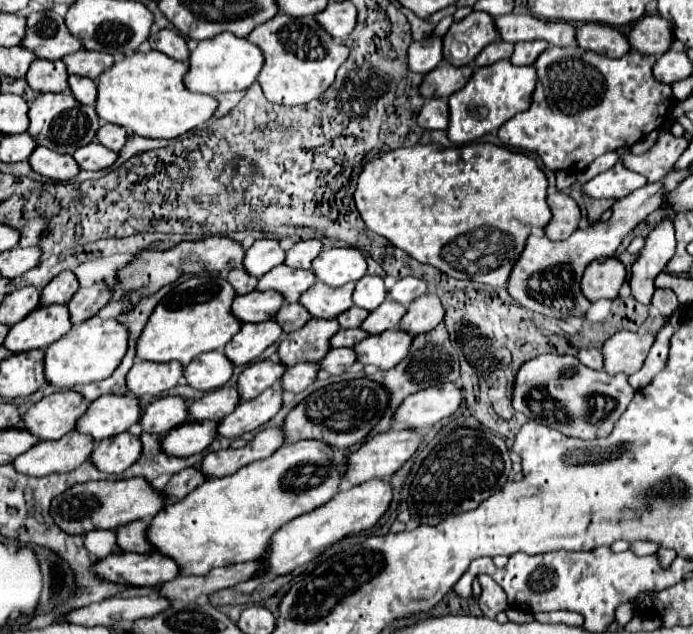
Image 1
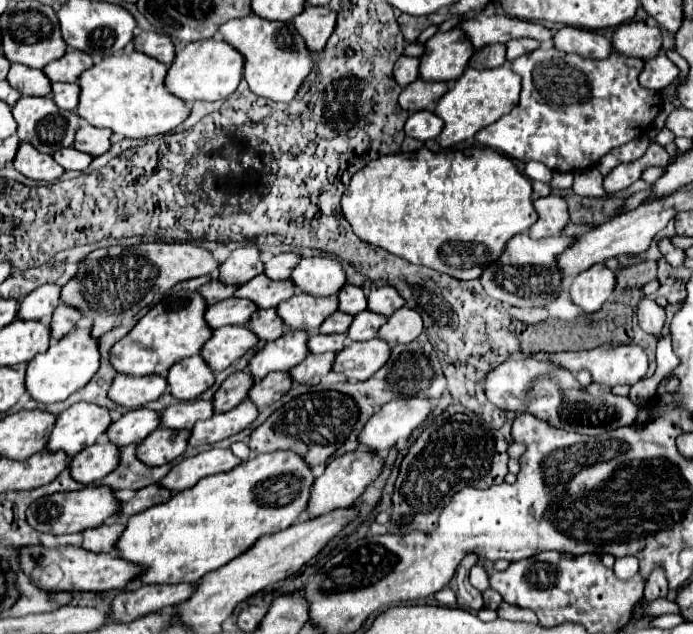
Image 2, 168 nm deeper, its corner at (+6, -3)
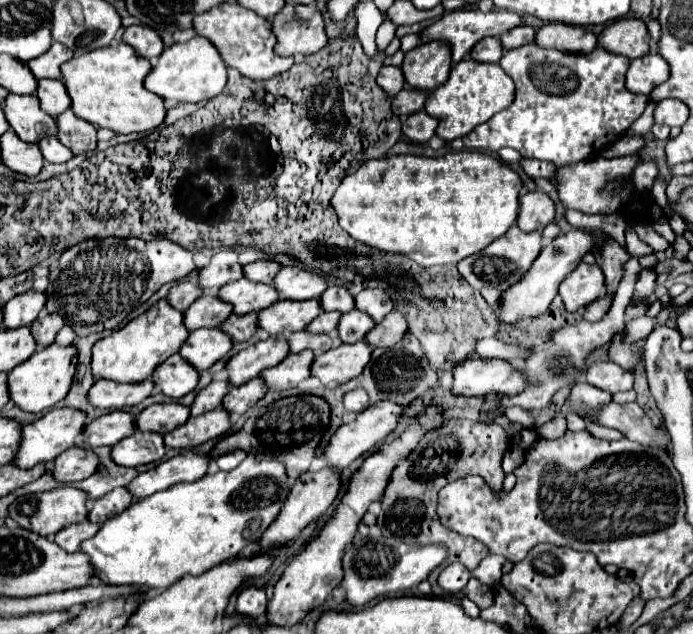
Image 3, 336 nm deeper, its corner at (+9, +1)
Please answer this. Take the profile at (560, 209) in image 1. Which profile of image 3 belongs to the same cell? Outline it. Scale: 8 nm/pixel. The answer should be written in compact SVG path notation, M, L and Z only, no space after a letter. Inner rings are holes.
M530 191L520 195L520 211L516 225L522 231L542 231L554 221L554 203L544 191Z

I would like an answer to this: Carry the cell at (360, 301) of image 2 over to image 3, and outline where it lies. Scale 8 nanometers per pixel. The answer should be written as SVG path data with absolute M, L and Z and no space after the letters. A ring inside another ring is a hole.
M330 285L330 287L320 295L320 307L322 307L322 311L348 313L348 311L354 309L354 297L348 293L346 287Z

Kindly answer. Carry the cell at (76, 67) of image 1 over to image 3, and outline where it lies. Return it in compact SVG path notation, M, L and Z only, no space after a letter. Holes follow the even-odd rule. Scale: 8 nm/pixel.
M52 43L52 47L44 55L28 61L26 65L30 67L36 79L60 79L60 65L72 59L72 55L74 53L68 47L60 43Z

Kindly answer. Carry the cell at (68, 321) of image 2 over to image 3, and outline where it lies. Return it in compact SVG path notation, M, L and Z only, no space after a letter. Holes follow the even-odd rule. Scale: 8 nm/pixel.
M42 311L40 317L32 323L32 337L36 337L36 343L40 347L48 347L54 343L54 335L58 333L58 329L64 325L64 319L56 313L46 313Z

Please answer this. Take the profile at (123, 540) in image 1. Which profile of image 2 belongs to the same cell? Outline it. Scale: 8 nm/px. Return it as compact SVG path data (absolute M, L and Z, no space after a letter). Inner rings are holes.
M119 517L110 518L101 525L101 527L95 527L95 529L87 529L83 533L83 547L93 551L93 553L107 553L107 555L115 555L119 557L119 551L117 551L117 541L125 529L128 518Z

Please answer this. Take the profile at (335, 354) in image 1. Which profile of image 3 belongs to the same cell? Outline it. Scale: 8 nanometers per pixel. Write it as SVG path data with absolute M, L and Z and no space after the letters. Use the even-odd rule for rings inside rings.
M308 349L296 355L288 355L284 361L280 361L280 365L264 369L264 373L260 373L260 379L268 389L274 389L274 391L292 389L300 381L310 377L312 359L314 359L314 353Z

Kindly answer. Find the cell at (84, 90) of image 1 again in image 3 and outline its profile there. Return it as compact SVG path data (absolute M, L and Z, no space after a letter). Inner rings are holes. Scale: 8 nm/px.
M40 79L36 97L40 99L40 107L52 117L58 117L62 111L70 107L70 99L64 89L64 83L54 79Z

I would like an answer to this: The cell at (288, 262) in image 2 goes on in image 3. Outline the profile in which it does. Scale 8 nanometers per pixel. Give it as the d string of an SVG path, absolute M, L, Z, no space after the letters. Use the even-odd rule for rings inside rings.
M258 259L254 263L248 263L242 267L244 269L244 277L256 283L272 283L272 279L276 277L280 265L272 259Z

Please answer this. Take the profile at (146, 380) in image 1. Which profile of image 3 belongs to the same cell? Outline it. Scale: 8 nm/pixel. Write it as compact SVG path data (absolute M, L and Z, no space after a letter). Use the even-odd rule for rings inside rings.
M98 379L88 391L88 401L104 409L122 409L142 403L154 389L150 379L139 383L117 383Z

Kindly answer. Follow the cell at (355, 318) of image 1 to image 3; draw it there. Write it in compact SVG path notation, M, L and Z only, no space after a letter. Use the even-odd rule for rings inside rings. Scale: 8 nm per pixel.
M332 311L332 313L320 313L320 317L316 317L306 331L310 333L332 333L336 327L338 327L338 319L340 319L340 313Z

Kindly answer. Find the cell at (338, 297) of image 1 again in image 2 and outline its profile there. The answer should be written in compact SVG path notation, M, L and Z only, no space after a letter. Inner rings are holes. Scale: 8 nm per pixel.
M297 293L277 307L279 317L287 327L305 331L319 329L319 325L337 309L337 297L311 297L309 293Z

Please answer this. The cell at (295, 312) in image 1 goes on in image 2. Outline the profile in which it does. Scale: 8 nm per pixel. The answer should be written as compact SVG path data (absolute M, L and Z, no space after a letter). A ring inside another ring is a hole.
M261 309L251 317L251 331L255 331L261 339L271 341L279 339L287 327L279 321L277 309Z

